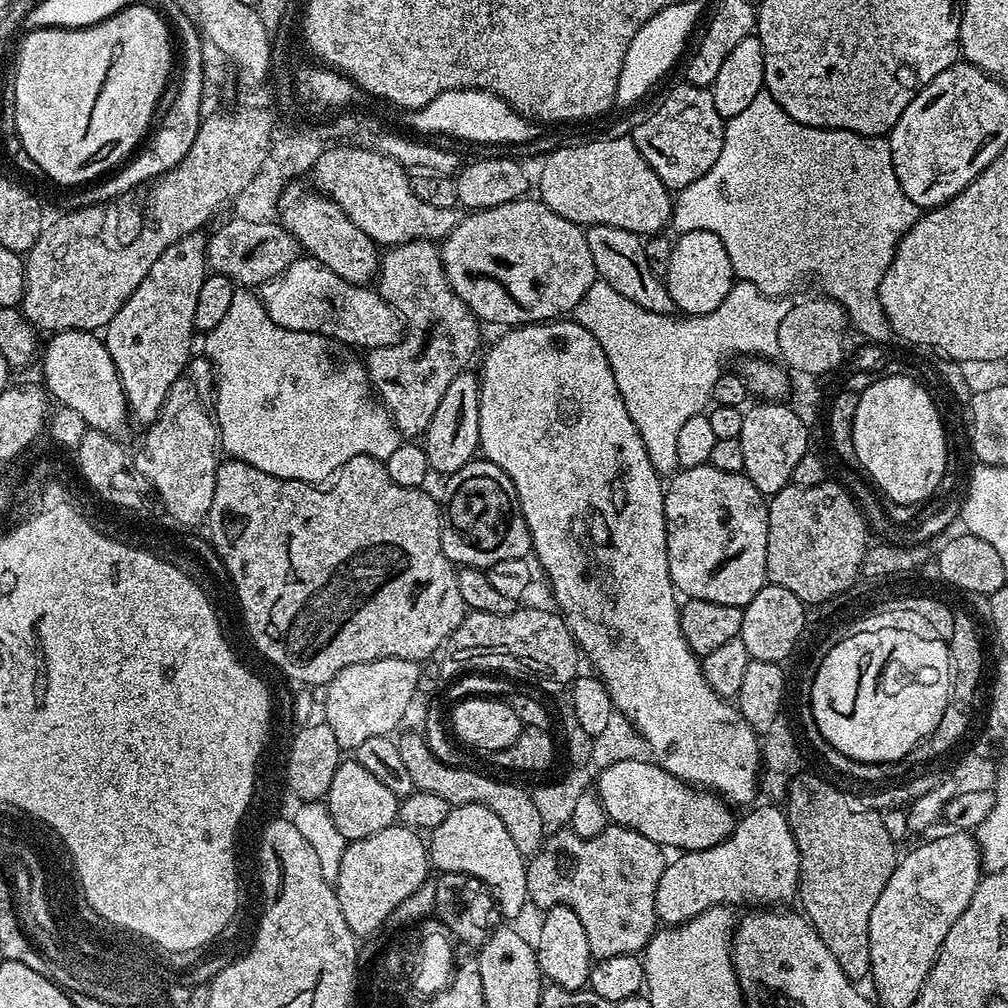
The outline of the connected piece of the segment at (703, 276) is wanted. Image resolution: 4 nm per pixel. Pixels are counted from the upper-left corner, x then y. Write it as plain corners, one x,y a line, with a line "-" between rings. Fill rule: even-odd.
710,230
679,233
672,246
666,283
670,298
683,315
701,316
710,314
710,310
718,310
722,298
730,294
734,283
730,258
726,246
722,246
722,238
710,234

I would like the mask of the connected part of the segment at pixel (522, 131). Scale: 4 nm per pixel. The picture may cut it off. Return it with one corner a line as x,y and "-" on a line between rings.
476,89
444,91
426,106
405,111
403,116
417,135
442,134
478,144
528,144
541,136
543,128
539,121
518,114
500,96

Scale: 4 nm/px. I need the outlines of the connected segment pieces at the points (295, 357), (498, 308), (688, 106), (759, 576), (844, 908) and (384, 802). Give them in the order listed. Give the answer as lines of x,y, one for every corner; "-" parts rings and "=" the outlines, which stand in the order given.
238,290
234,294
234,299
230,302
230,310
226,310
226,318
214,326
212,332
203,337
203,355
215,365
215,395
214,395
214,417
216,427
219,428
219,447
233,460
241,460
266,474
274,474
280,480
301,480
307,484
324,482
327,478
335,477
340,471
340,467
350,458
355,456
373,456
375,460
388,460
394,450
402,443
402,433
396,428
396,423
392,420
392,413
379,403
374,395
374,389
368,383
368,370
363,363
356,360
348,360
344,365
335,364
332,356
328,353
329,341
317,333
295,332
284,329
270,318
270,314
264,309
263,302
259,295
252,290
=
521,198
502,206
467,213
439,245
444,273
458,298
470,306
477,320
503,326
523,326
551,322
575,313
578,302
598,277
590,254
588,233
581,225
554,214
539,198
=
680,82
677,88
669,90
660,108
654,109
630,132
630,138
664,185
669,190
679,190
702,178
702,174
718,162
718,154
722,154
725,123
725,117
714,110
714,98
709,89
=
710,463
680,468
667,481
664,490
666,518
666,554
672,586
689,600
722,602
722,606
743,608
762,590
767,581
766,534
768,533
768,500
743,472
718,470
=
793,775
787,800
788,825
800,851
799,907
838,966
853,982
860,982
870,973
870,913
898,859
887,819
871,803
863,804
820,776
=
355,758
341,759
338,770
334,770
334,782
330,782
326,803
330,818
334,818
334,826
338,826
338,834
342,834
345,842
370,838
370,834
378,834
378,830
386,830
398,820
398,798

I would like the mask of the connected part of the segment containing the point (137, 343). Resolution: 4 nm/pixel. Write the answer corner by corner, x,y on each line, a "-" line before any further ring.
193,234
162,250
158,262
150,266
150,274
138,282
138,290
130,294
122,310
103,329
102,339
110,358
114,358
131,419
143,426
158,418
170,386
193,355
194,305
206,275
205,247
205,237

